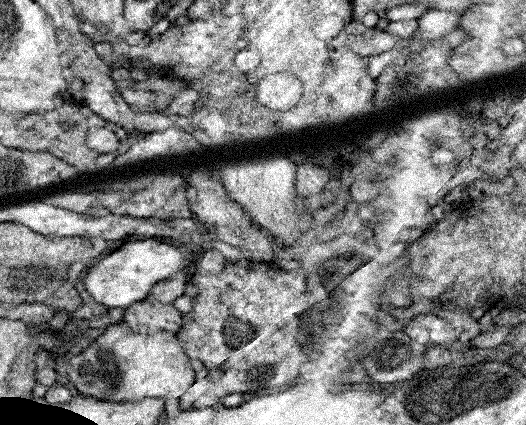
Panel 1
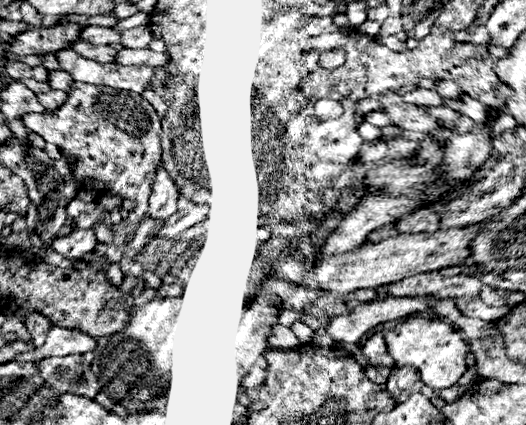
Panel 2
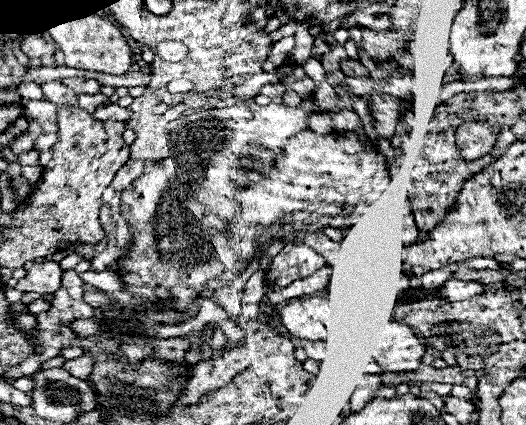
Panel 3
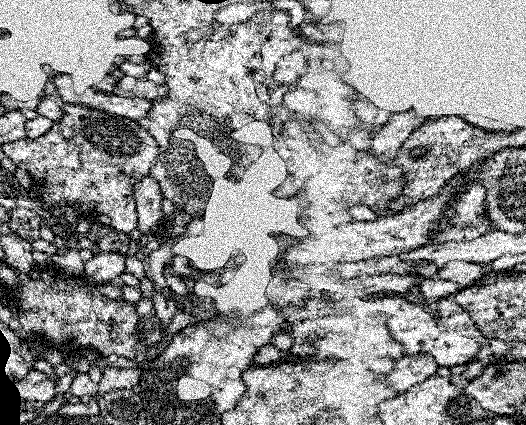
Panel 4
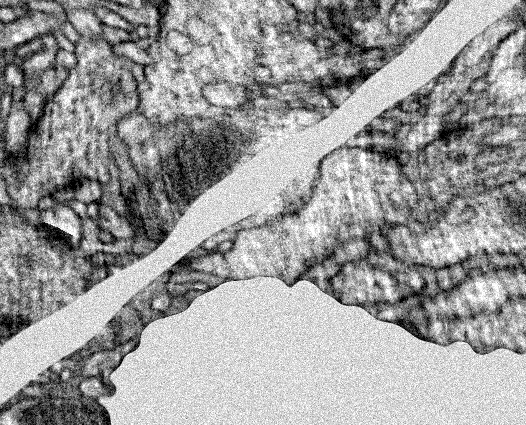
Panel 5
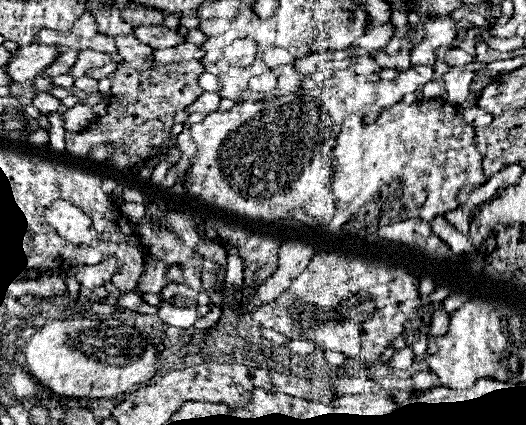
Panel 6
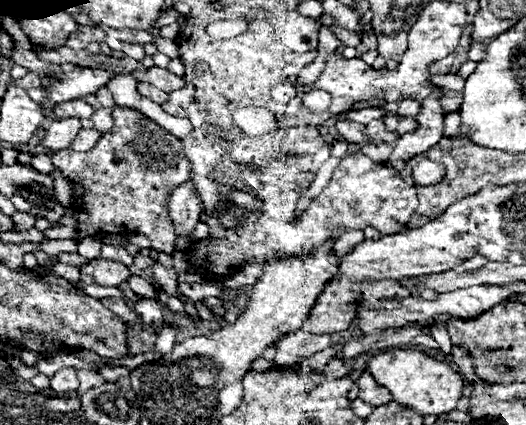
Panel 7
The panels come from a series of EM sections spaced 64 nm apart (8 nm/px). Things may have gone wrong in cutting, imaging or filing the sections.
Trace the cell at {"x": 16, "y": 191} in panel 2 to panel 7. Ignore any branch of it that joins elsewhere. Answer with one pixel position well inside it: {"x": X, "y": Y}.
{"x": 22, "y": 221}

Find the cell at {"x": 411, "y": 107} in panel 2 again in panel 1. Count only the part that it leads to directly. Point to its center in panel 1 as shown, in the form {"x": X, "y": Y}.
{"x": 185, "y": 95}

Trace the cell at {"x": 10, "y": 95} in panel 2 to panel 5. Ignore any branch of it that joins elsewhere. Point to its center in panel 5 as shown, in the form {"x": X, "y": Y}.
{"x": 38, "y": 63}

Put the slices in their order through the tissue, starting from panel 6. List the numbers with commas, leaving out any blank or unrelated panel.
6, 3, 5, 1, 7, 4, 2

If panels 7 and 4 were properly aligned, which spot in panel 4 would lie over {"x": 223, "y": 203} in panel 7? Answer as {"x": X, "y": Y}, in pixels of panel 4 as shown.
{"x": 185, "y": 180}

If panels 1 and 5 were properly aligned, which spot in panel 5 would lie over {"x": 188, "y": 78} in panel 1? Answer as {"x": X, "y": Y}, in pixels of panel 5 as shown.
{"x": 320, "y": 87}

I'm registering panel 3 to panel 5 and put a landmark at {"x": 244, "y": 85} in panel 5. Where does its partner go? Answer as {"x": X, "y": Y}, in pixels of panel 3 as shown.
{"x": 214, "y": 87}

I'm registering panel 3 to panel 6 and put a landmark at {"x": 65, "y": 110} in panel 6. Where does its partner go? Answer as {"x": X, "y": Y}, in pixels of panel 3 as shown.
{"x": 0, "y": 184}

